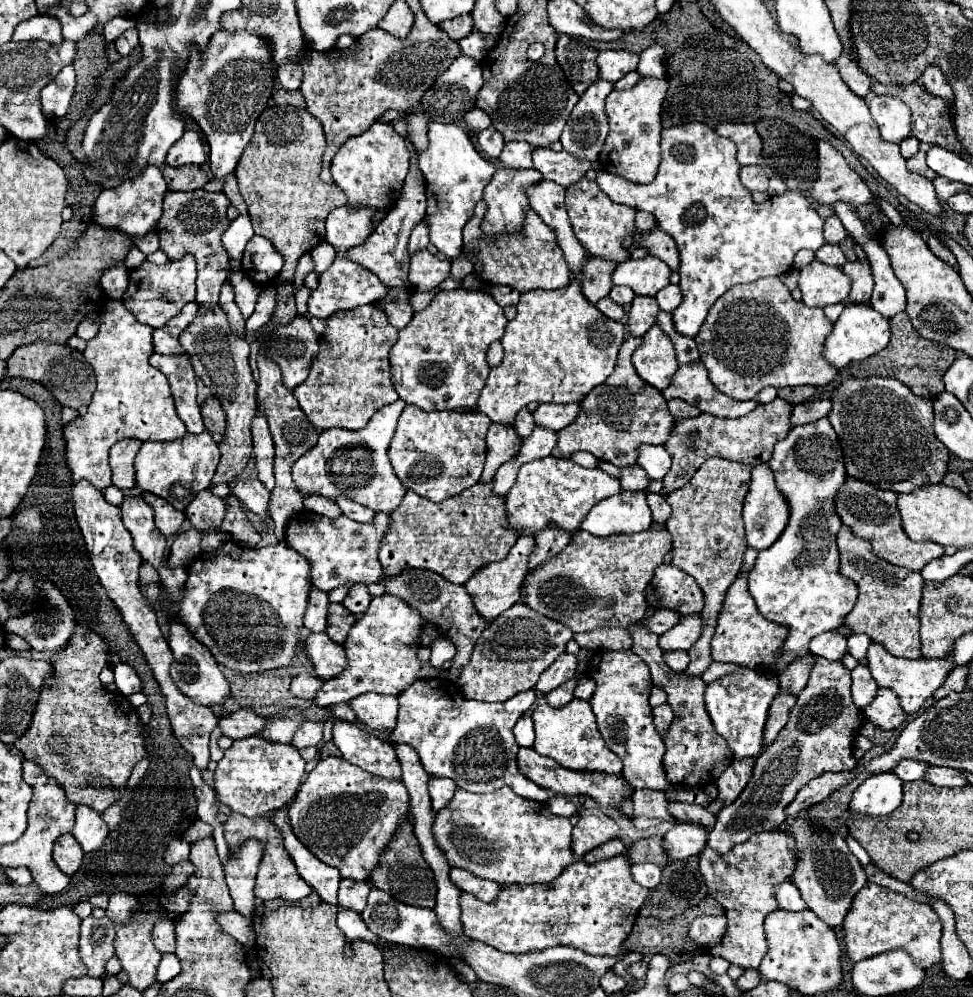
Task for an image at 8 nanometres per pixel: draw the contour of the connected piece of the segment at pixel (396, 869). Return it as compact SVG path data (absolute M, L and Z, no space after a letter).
M411 822L401 824L401 830L397 832L395 840L391 840L389 846L385 848L385 852L381 854L379 868L373 870L371 882L377 888L389 892L393 898L401 900L403 904L413 904L413 906L421 906L421 908L433 908L435 906L435 894L437 894L435 878L433 878L433 872L421 854L421 846L413 834Z

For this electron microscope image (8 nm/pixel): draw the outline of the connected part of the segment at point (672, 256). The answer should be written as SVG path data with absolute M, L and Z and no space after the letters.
M645 232L637 247L647 248L649 253L664 261L671 271L677 271L680 264L679 252L675 241L665 232Z

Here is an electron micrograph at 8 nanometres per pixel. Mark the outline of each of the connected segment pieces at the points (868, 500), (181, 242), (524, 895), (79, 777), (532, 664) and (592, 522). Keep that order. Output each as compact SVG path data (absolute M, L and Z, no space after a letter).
M847 478L847 482L835 494L835 510L839 518L843 520L843 524L847 524L857 536L863 536L871 542L873 552L879 558L885 558L887 562L895 566L903 566L909 570L921 570L927 562L943 554L943 546L935 542L909 540L901 528L901 518L899 518L895 500L897 500L897 494L891 490L879 490L867 482Z
M167 192L163 202L163 216L157 222L157 234L161 238L161 250L171 258L179 260L185 254L193 254L197 260L197 302L201 306L213 306L219 302L221 286L229 274L229 256L221 246L221 234L229 228L227 218L229 200L223 192Z
M623 852L595 864L577 860L549 884L505 886L491 904L463 892L461 924L465 936L501 952L523 954L553 946L573 946L593 956L615 956L623 950L623 940L631 932L647 892L633 882L631 862Z
M77 626L67 648L53 658L55 676L47 682L49 688L43 690L41 700L37 702L37 710L29 730L13 742L13 746L19 748L25 758L31 758L45 770L45 774L49 774L49 778L61 782L61 788L65 790L67 798L73 804L91 806L99 814L121 796L135 764L147 756L141 740L141 720L137 716L136 709L124 695L111 694L105 686L97 686L99 670L105 664L107 664L107 650L103 648L103 642L99 642L93 630Z
M517 602L505 610L505 614L497 616L479 636L471 654L471 662L463 668L457 684L461 692L473 700L509 700L517 692L535 688L541 672L565 652L565 646L571 638L573 630L569 630L565 624L537 614L537 610L529 608L525 602Z
M621 490L619 494L595 504L581 524L581 530L595 536L611 536L641 532L649 526L651 510L647 506L645 492Z

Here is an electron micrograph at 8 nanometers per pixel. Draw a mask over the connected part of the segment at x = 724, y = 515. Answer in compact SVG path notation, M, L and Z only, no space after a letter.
M709 458L683 488L667 494L671 516L665 526L673 536L671 564L693 576L705 594L705 608L701 610L701 616L705 618L707 628L703 630L697 646L687 652L691 658L687 670L695 676L703 674L713 662L709 644L717 624L717 616L721 612L727 588L733 584L741 570L743 554L747 550L741 508L749 492L751 472L753 468L747 464L731 462L725 458Z

